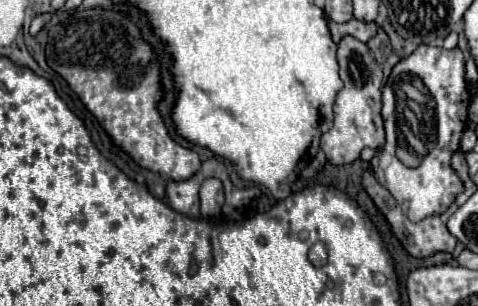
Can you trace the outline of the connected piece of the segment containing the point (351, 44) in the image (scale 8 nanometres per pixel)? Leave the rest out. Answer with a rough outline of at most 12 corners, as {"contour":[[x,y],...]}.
{"contour":[[339,42],[343,88],[321,136],[331,164],[381,148],[383,72],[365,42]]}

